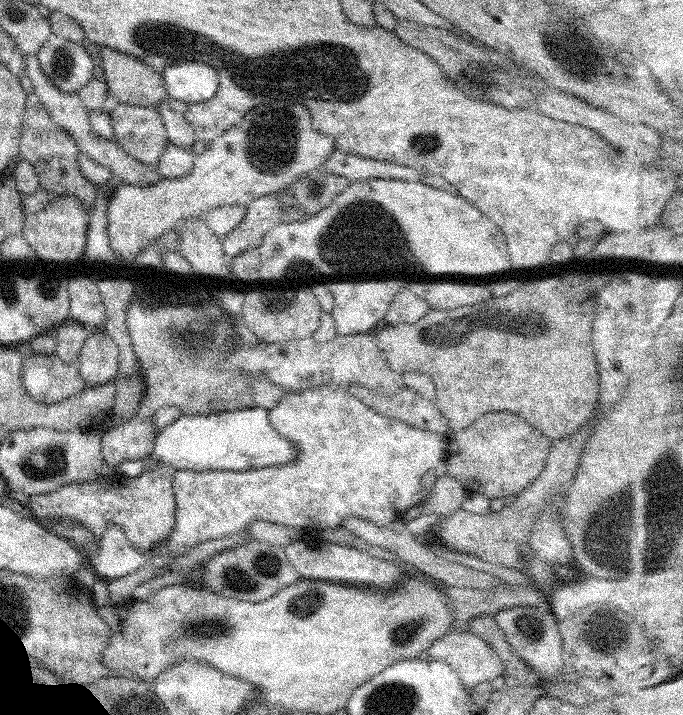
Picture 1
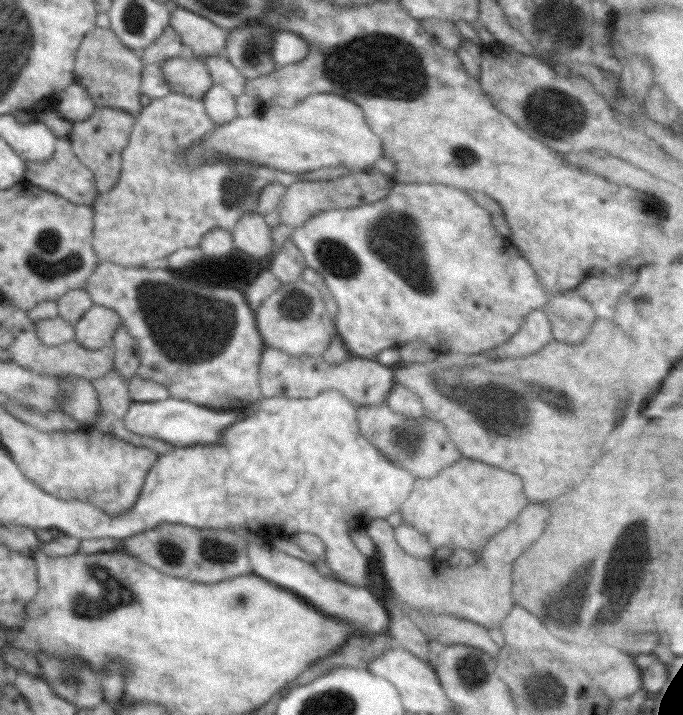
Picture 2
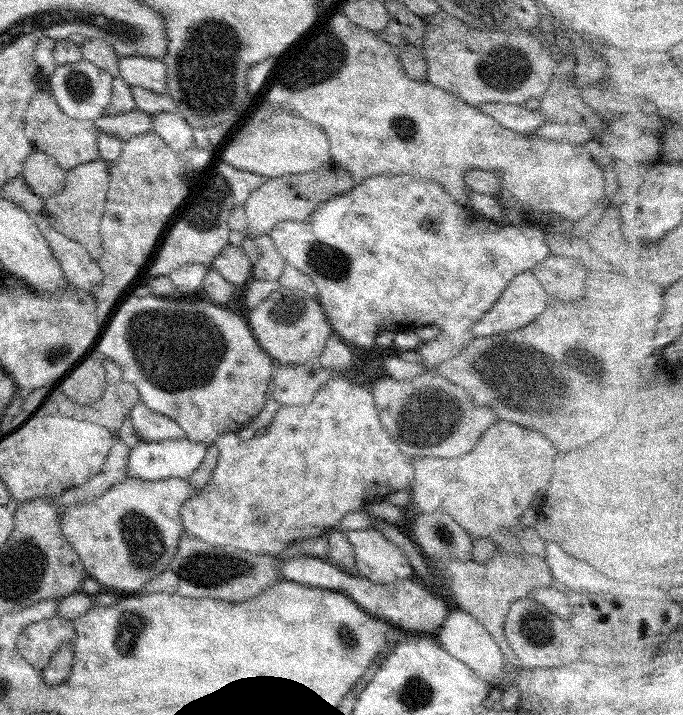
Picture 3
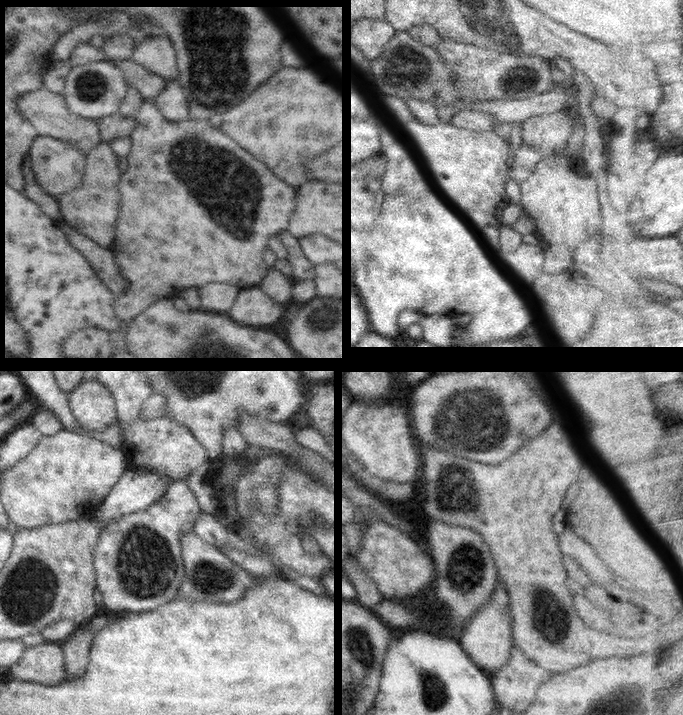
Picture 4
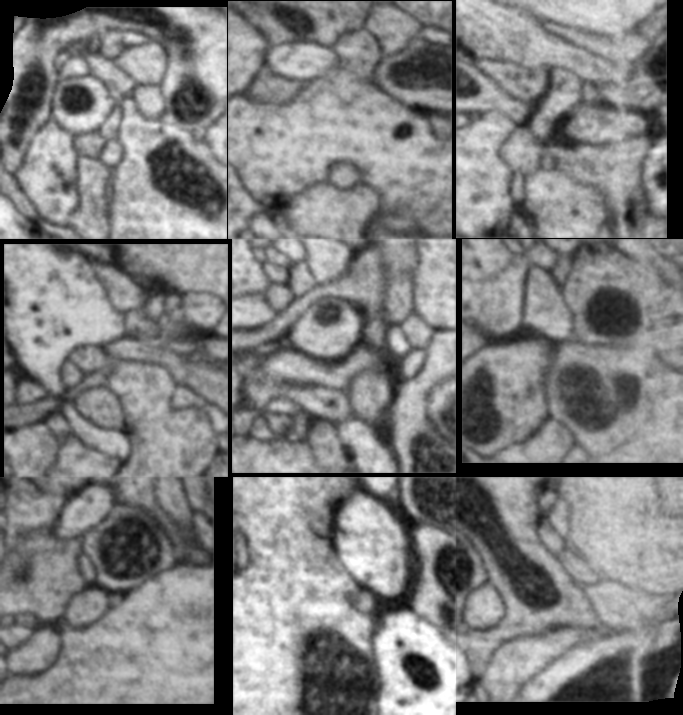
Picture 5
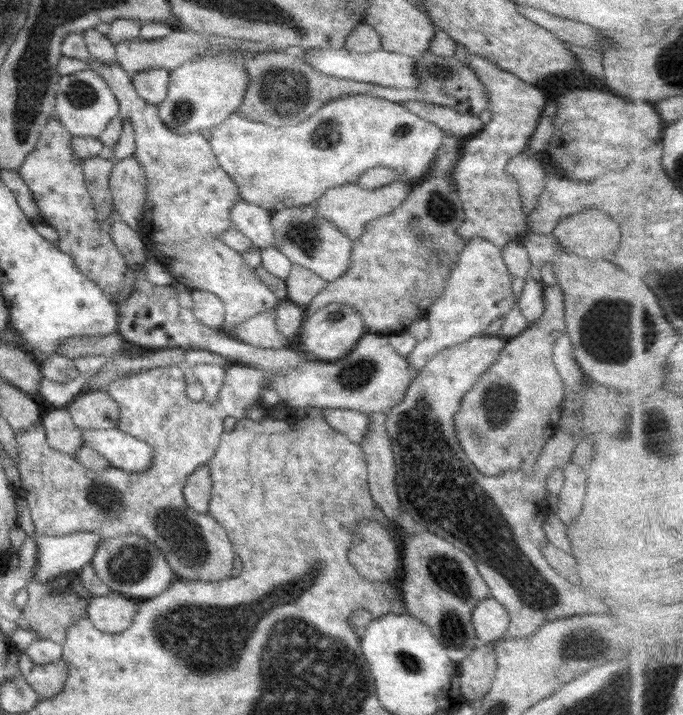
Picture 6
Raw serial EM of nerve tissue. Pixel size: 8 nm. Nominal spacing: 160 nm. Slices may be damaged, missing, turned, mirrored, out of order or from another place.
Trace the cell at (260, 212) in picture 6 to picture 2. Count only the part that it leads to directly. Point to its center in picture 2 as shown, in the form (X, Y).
(425, 265)

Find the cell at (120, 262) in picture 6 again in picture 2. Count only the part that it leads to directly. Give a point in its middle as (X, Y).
(75, 104)

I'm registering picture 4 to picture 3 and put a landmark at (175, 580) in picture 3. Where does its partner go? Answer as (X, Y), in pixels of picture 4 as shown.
(178, 594)

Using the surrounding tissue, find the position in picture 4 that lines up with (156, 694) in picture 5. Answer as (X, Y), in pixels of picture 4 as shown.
(167, 714)

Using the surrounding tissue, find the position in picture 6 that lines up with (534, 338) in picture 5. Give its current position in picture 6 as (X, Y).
(528, 352)

